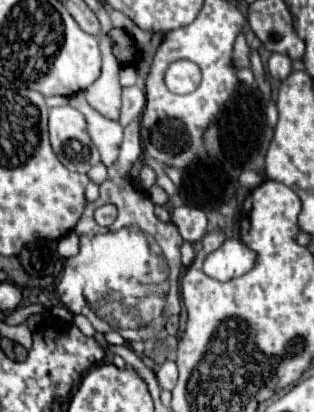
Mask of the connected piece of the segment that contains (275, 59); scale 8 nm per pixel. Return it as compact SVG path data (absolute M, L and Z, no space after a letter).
M272 53L270 61L268 61L268 71L274 79L284 81L290 73L292 73L292 59L288 55L280 55L280 53Z

